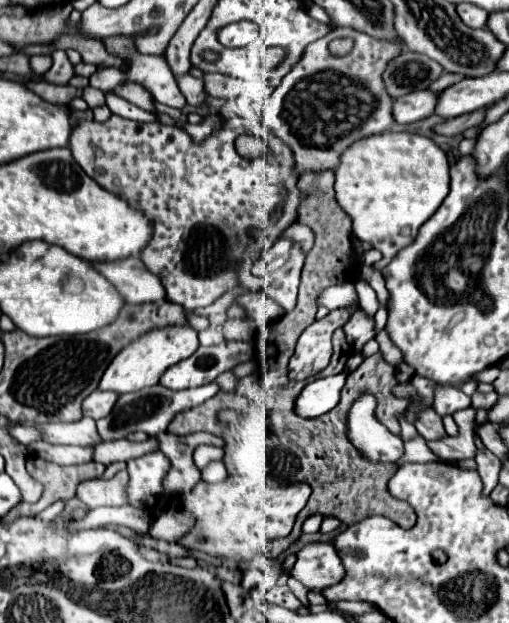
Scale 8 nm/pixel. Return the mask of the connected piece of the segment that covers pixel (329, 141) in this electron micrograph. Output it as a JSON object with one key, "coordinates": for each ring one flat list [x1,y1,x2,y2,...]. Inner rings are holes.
{"coordinates":[[333,28,325,38,309,44,303,58,283,78,281,86,275,88,261,112,265,130,291,148,297,178,301,172,333,170,339,164,341,152,353,142,391,128,393,98,385,92,381,72,403,48,403,40,397,44,379,42,349,28],[335,38,351,38,355,42,353,50,345,56,333,56,329,42]]}

